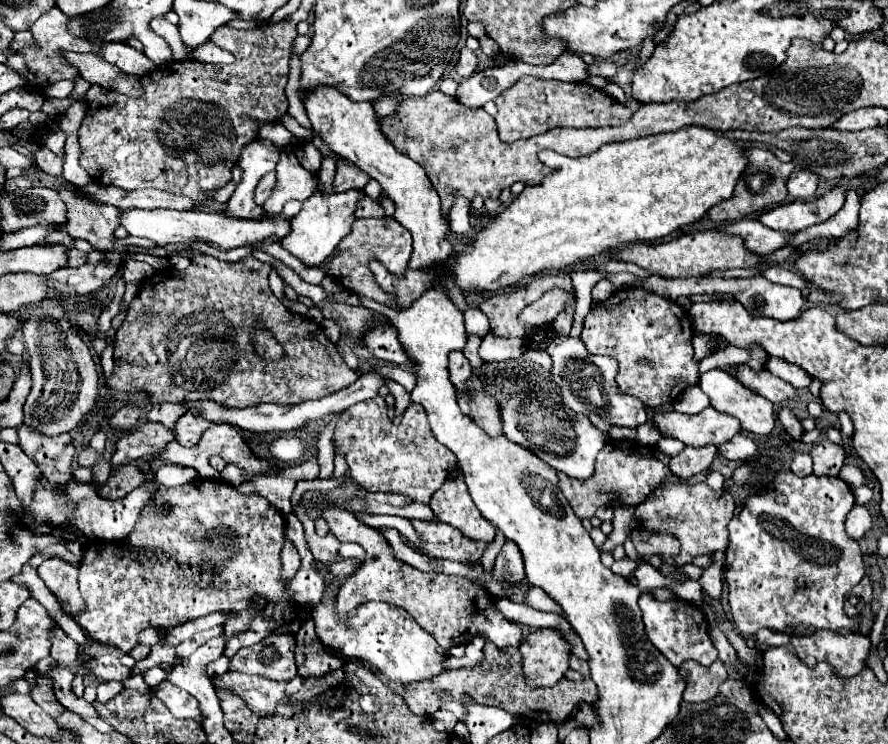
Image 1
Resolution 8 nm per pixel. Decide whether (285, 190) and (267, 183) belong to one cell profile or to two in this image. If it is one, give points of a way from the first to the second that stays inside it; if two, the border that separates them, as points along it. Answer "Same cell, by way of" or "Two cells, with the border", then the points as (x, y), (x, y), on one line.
Two cells, with the border (262, 206), (269, 200), (269, 197), (272, 195), (273, 189), (276, 187), (276, 170)

